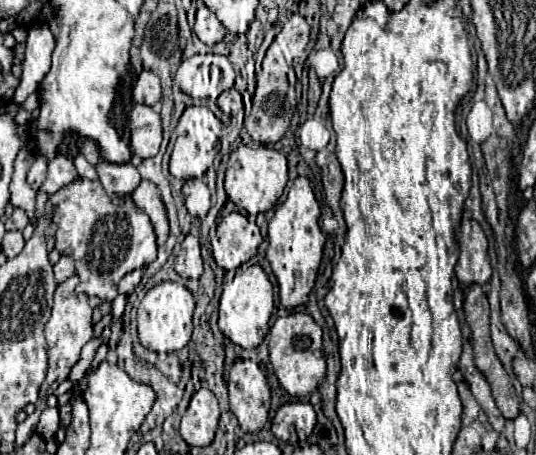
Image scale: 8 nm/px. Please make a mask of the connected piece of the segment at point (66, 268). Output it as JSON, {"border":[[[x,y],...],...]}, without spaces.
{"border":[[[60,256],[60,260],[54,264],[56,282],[64,282],[72,274],[74,274],[74,260],[70,256]]]}

